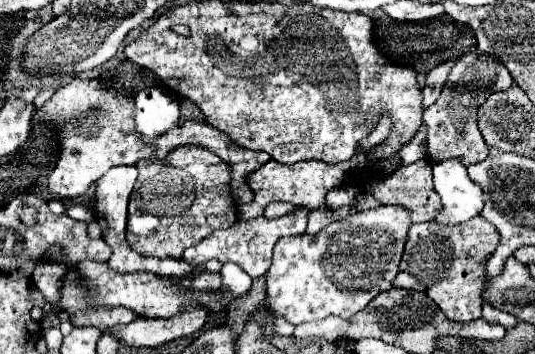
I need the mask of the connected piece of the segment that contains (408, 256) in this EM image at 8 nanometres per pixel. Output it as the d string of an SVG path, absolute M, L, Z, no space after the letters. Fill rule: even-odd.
M475 216L469 222L463 222L453 228L443 228L433 222L413 224L407 232L407 244L403 252L403 260L399 264L399 272L393 280L393 286L399 288L413 288L425 292L441 312L453 322L471 322L481 318L481 288L483 288L483 264L493 254L495 246L499 244L499 232L481 216Z

